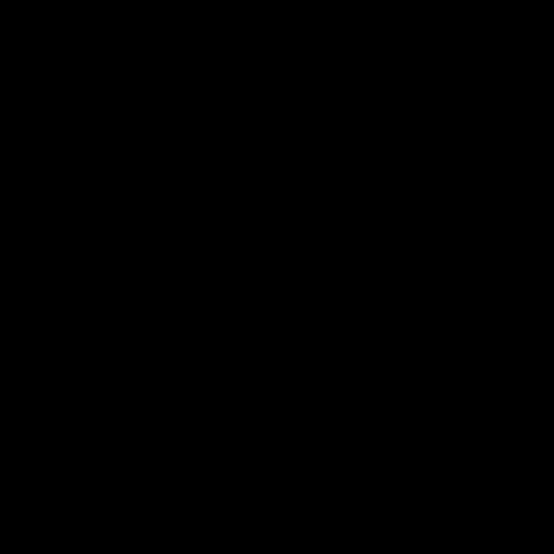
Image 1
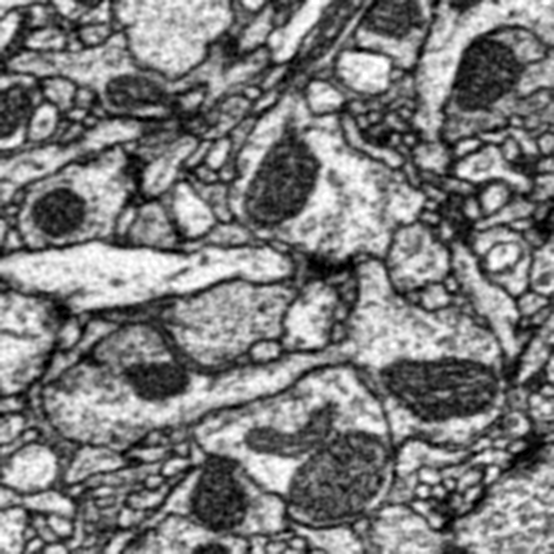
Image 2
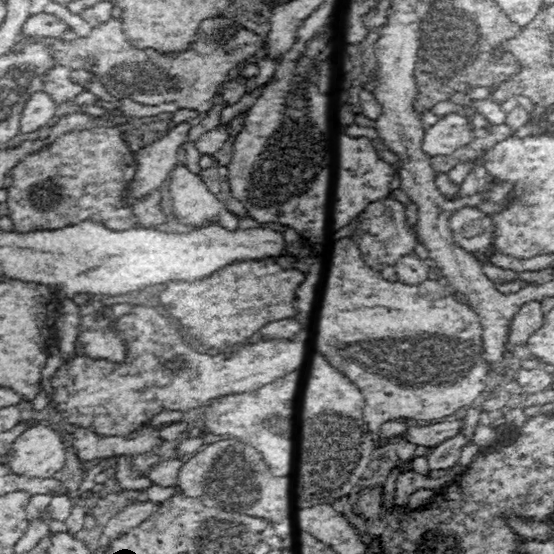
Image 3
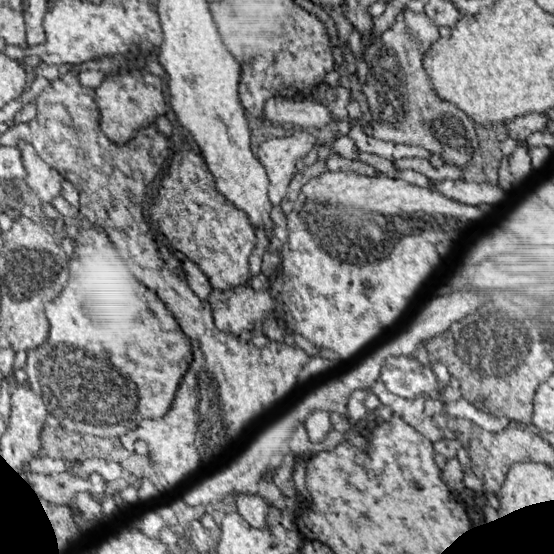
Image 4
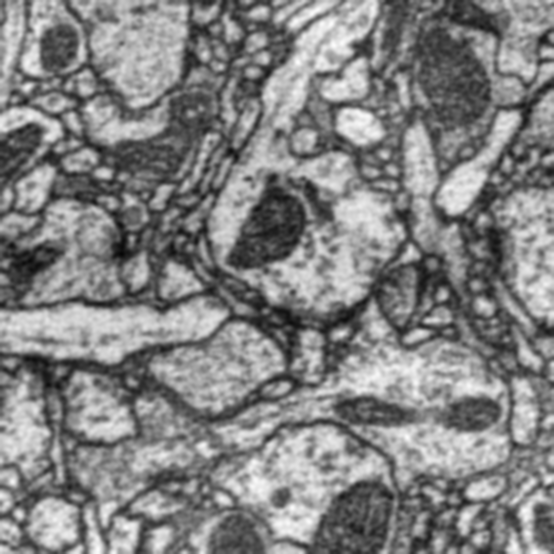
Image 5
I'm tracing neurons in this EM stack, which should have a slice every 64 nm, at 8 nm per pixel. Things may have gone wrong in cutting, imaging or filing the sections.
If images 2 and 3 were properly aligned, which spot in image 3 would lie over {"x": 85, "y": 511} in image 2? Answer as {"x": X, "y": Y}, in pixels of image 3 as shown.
{"x": 88, "y": 496}

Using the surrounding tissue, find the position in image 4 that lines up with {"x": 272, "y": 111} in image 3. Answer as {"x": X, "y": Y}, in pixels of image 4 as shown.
{"x": 396, "y": 201}

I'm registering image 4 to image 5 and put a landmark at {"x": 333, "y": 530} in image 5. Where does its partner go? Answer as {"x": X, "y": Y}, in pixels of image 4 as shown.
{"x": 71, "y": 368}

